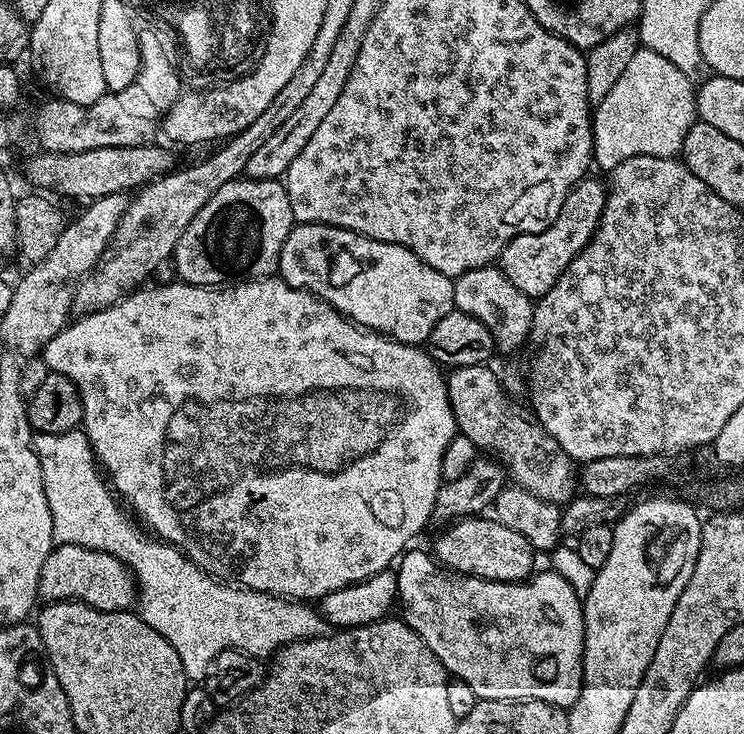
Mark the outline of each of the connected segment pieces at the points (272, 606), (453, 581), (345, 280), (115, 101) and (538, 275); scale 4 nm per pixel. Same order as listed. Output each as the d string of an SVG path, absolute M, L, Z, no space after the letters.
M73 430L58 434L38 432L35 433L34 443L38 462L42 466L46 502L50 502L50 518L54 518L56 544L86 546L86 550L110 554L132 571L138 589L138 614L142 622L146 622L146 626L152 627L153 630L158 630L158 634L162 634L162 638L166 638L166 642L170 642L170 646L178 650L178 658L182 658L182 670L187 674L189 681L203 681L214 658L231 648L245 652L248 656L268 658L288 644L325 635L326 621L311 603L271 596L269 592L253 592L243 586L221 582L209 572L203 572L173 544L166 544L150 534L146 536L132 522L133 517L125 511L113 489L106 483L98 467L97 458L92 452L88 435L84 431Z
M409 547L394 568L398 608L404 611L404 623L430 646L449 677L466 682L477 700L537 700L565 710L578 702L584 677L584 606L566 579L546 570L516 584L483 580L445 570L416 547Z
M297 223L280 255L280 279L325 300L353 324L403 344L423 345L438 318L454 308L453 277L426 266L418 254L329 224Z
M119 95L103 96L90 106L78 106L59 98L48 99L52 100L46 101L36 112L36 136L43 151L81 152L102 146L142 146L157 139L157 121L155 124L147 111L139 112L132 104L120 104Z
M585 178L568 191L566 202L562 202L562 210L558 210L558 218L546 230L538 234L522 234L513 240L500 252L498 267L501 272L522 290L522 294L539 298L548 293L558 282L558 278L574 262L576 255L590 242L596 232L598 222L602 218L604 203L608 197L605 185L593 178Z

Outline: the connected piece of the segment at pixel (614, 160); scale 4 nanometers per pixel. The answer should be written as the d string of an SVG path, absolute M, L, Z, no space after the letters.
M639 47L630 58L626 70L614 82L606 98L594 106L592 113L592 158L595 167L611 170L618 162L626 162L626 158L635 156L657 156L658 158L676 158L684 151L684 139L692 124L697 123L696 115L697 85L674 62L662 58L662 54L654 54L654 50Z

